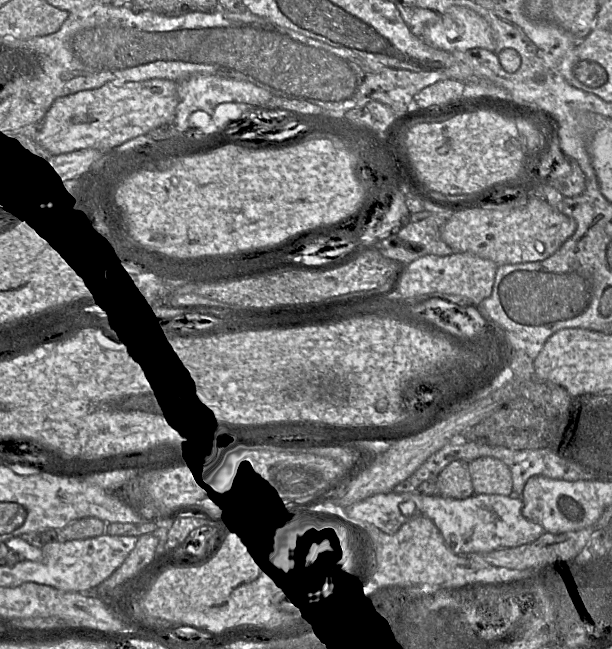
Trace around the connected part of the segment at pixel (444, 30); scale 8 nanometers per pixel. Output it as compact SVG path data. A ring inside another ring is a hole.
M464 6L449 8L426 28L422 39L429 46L448 52L473 48L496 49L496 41L488 22Z

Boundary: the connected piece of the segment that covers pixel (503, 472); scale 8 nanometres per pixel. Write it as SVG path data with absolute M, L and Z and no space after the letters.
M480 457L469 463L469 471L474 494L512 495L512 471L503 461Z

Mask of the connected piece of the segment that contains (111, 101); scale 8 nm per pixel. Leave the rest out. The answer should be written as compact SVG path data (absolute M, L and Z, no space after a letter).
M155 78L104 84L57 98L40 124L39 141L53 151L98 149L108 152L135 137L172 123L178 104L178 83L175 81Z

